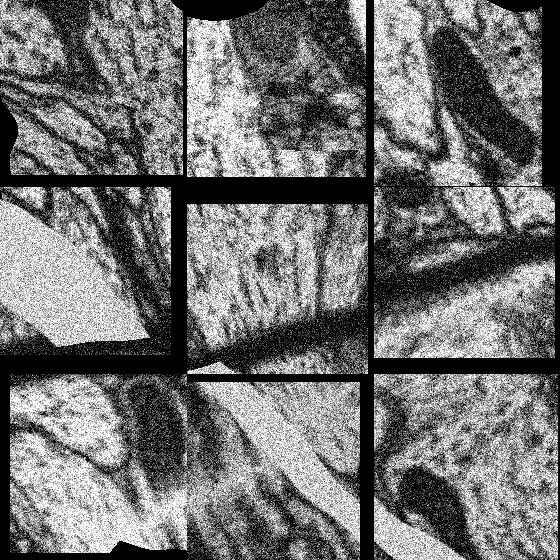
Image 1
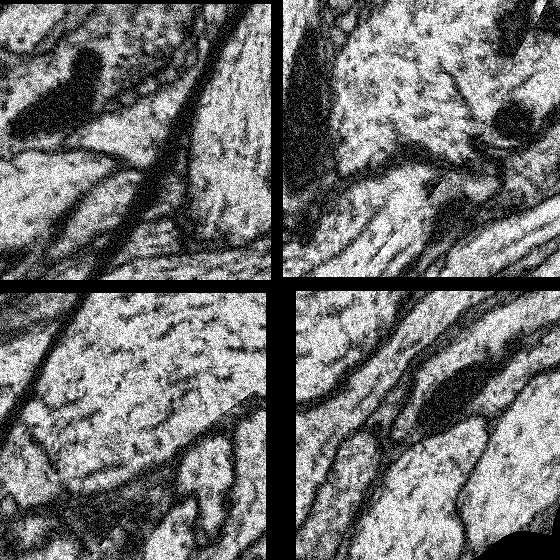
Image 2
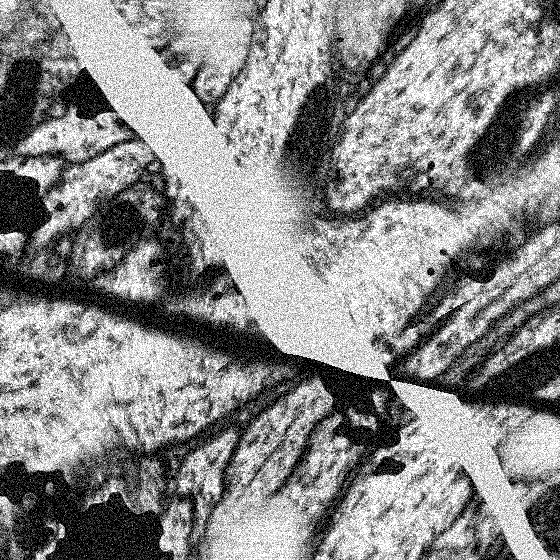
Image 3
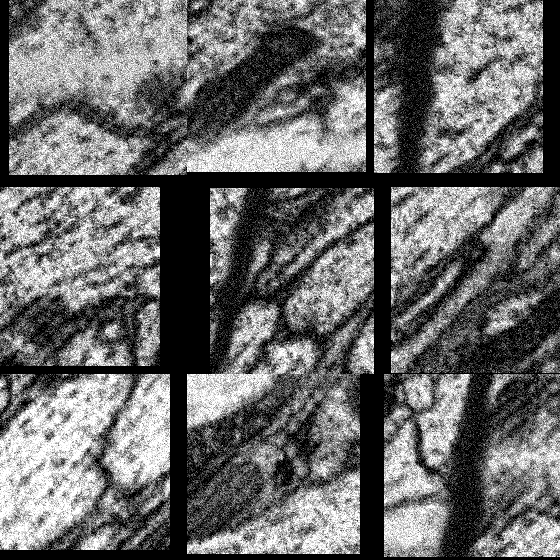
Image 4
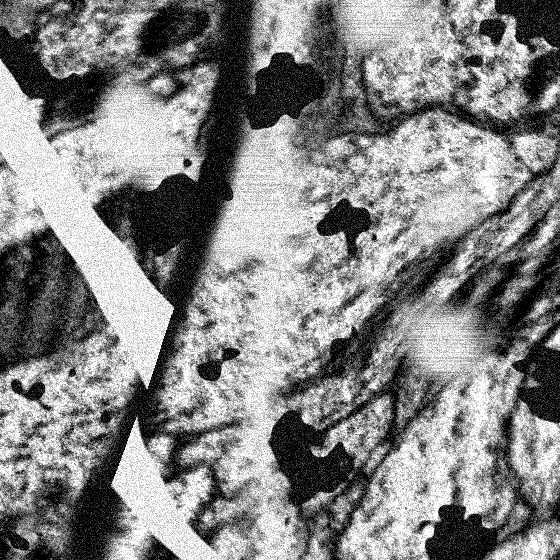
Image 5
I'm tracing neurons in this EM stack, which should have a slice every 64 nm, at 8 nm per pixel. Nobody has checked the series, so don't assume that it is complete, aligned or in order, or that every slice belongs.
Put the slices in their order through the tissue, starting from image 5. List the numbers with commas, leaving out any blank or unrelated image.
5, 4, 1, 3, 2

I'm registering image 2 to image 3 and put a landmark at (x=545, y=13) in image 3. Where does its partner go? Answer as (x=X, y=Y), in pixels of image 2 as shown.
(x=516, y=36)

